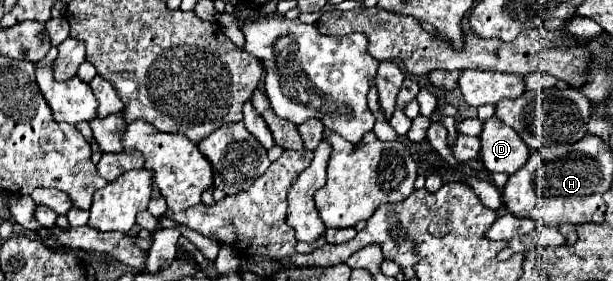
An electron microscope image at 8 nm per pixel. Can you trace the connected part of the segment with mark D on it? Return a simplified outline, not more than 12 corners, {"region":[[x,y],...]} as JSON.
{"region":[[495,117],[481,133],[487,171],[513,175],[529,147]]}

